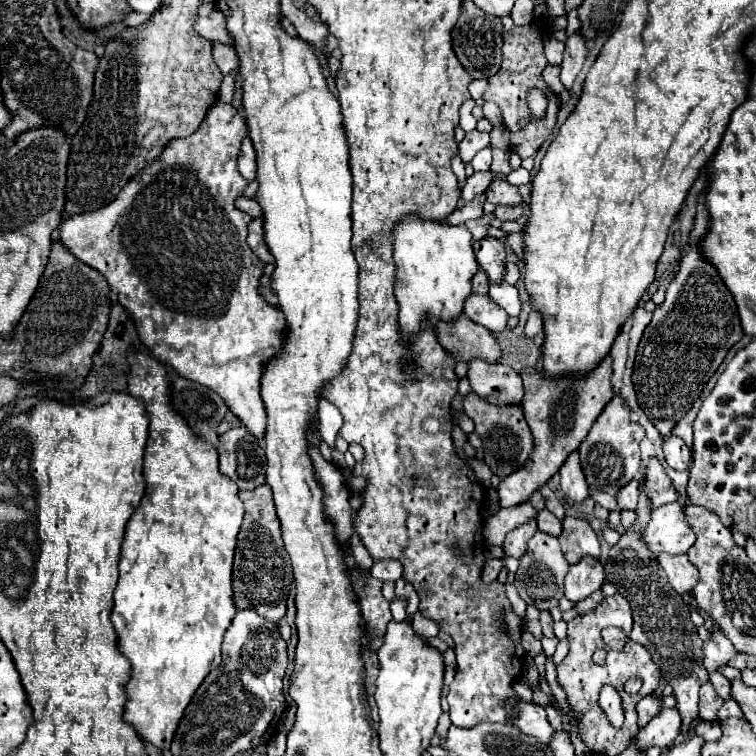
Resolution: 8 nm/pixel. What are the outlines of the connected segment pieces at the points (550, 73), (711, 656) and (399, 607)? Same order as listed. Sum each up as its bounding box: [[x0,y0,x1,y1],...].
[[542,66,564,96],[702,630,736,672],[390,598,406,622]]

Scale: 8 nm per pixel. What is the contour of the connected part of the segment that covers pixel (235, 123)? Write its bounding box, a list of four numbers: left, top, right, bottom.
[56,102,286,440]

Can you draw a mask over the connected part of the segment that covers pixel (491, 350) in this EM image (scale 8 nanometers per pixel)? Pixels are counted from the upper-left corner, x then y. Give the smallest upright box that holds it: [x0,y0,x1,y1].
[438,316,500,362]

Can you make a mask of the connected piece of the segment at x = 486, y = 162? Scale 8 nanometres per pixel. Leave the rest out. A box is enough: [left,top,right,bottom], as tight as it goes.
[472,148,492,172]

